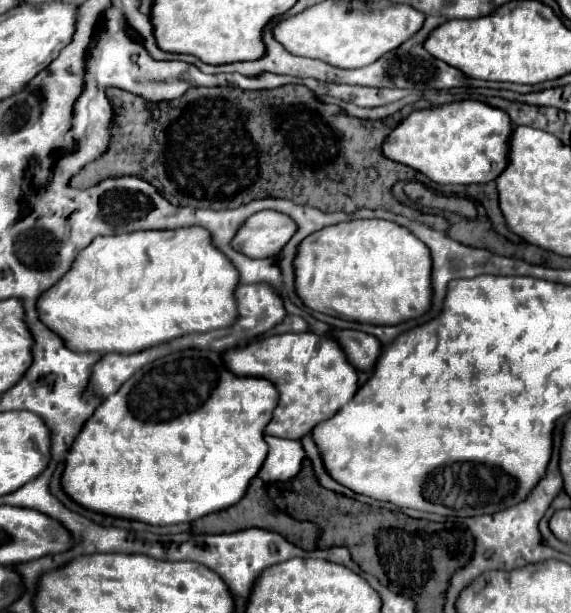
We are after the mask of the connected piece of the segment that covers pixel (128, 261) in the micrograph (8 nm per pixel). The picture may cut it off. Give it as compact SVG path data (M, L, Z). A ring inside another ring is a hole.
M203 227L139 231L95 237L93 243L77 255L71 269L39 295L35 305L41 323L51 327L51 331L73 351L135 353L187 333L205 333L229 327L237 313L233 297L237 285L237 269L221 251L211 247L211 235L207 235Z

